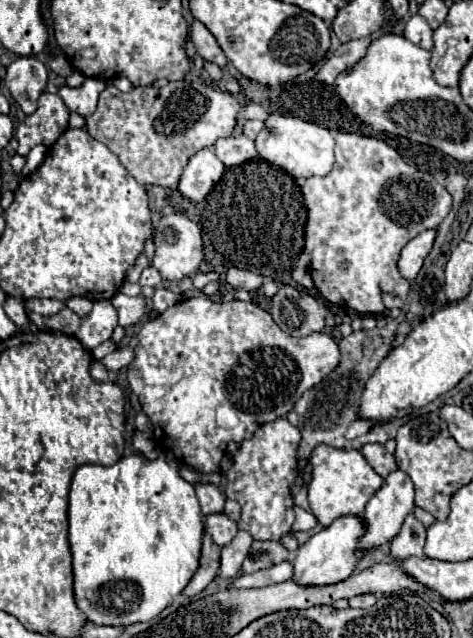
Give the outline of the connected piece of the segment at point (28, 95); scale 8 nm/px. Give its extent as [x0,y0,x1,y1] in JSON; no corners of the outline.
[5,57,47,115]

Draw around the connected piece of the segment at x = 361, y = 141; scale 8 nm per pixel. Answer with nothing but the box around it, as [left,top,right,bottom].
[303,133,451,313]

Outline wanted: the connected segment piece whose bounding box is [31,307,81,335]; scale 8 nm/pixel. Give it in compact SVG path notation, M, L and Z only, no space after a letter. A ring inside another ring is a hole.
M61 309L59 313L51 315L51 317L43 317L43 315L33 315L31 317L33 323L41 329L41 331L61 331L61 333L67 333L67 335L75 335L79 331L79 315L73 313L71 309Z

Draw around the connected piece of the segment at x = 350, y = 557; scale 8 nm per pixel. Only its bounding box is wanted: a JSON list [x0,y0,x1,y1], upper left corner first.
[293,517,363,587]

